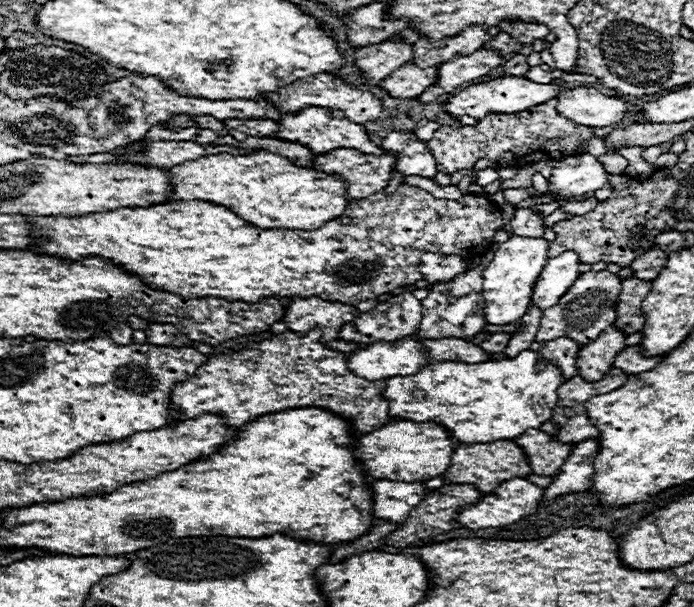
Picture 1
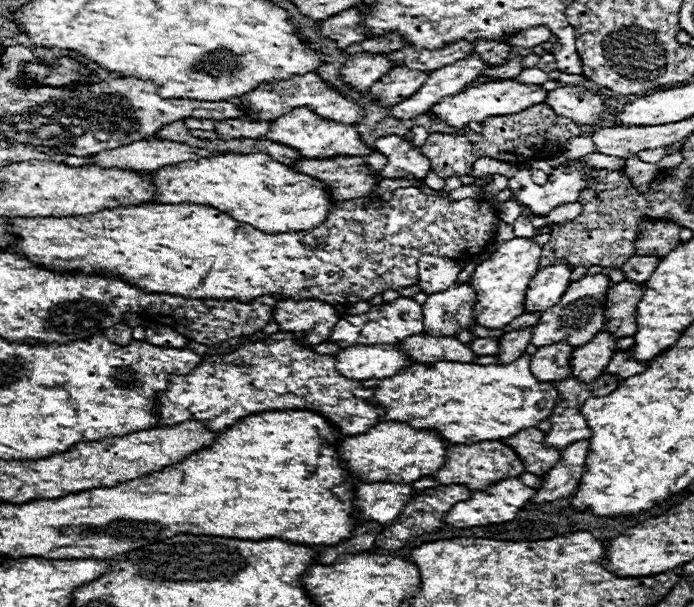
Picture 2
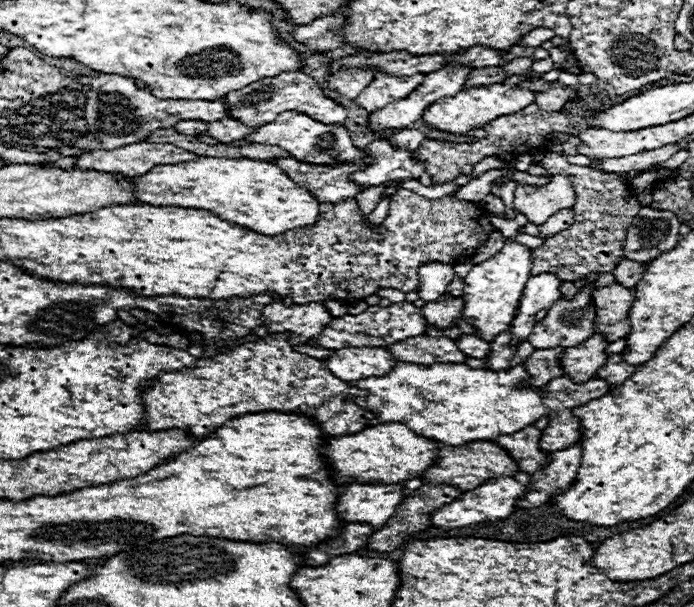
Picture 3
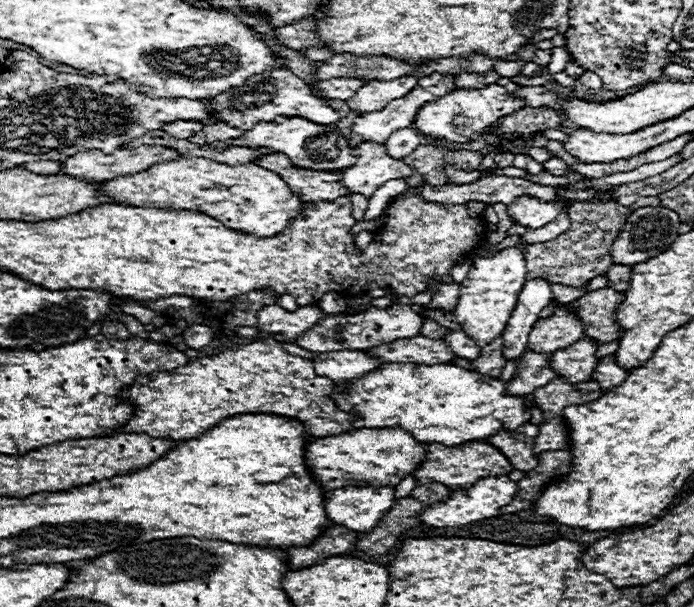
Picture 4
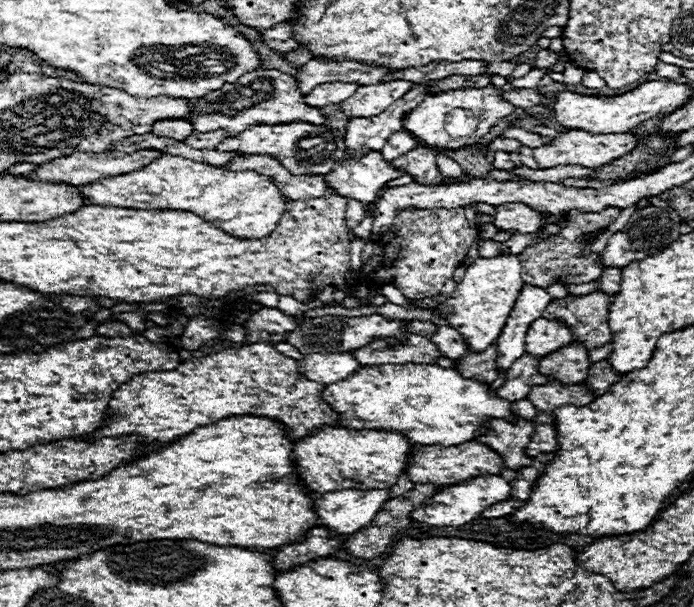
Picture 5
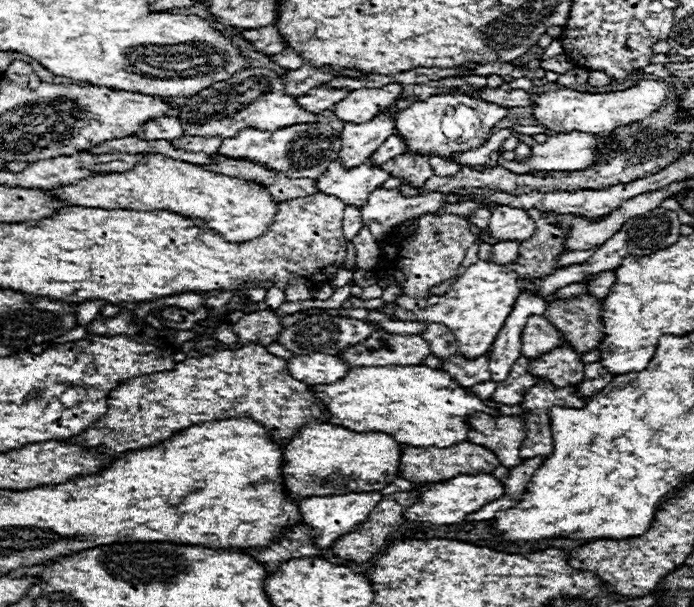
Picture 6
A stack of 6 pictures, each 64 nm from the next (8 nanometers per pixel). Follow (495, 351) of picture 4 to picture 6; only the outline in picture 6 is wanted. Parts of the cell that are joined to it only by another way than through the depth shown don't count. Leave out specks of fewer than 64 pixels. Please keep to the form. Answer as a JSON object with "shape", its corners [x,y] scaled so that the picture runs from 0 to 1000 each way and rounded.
{"shape":[[[648,586],[648,590],[637,593],[634,610],[646,613],[669,639],[677,639],[677,636],[683,636],[689,629],[706,626],[703,590],[671,593],[671,590],[663,590],[663,586]]]}

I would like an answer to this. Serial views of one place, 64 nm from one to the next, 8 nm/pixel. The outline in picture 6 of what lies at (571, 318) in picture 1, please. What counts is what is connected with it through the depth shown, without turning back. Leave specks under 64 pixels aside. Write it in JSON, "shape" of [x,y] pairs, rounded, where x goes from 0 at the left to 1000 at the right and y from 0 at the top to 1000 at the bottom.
{"shape":[[[767,521],[752,544],[752,586],[775,590],[810,567],[810,550],[784,524]]]}

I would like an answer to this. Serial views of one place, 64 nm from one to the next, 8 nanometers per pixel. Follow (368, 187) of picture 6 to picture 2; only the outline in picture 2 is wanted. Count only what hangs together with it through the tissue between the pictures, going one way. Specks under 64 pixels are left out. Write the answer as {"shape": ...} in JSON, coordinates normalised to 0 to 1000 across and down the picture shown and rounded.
{"shape":[[[576,224],[545,227],[539,247],[556,257],[550,293],[611,293],[620,280],[620,264],[605,254],[605,244],[591,241]]]}

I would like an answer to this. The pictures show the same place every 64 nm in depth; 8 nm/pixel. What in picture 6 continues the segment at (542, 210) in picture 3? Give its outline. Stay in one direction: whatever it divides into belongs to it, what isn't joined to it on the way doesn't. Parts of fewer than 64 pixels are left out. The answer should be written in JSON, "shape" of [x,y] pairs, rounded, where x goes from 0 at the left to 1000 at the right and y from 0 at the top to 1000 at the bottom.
{"shape":[[[720,339],[709,349],[703,382],[709,392],[718,392],[720,399],[755,399],[769,386],[772,372],[761,359],[761,353],[752,343],[738,339]]]}

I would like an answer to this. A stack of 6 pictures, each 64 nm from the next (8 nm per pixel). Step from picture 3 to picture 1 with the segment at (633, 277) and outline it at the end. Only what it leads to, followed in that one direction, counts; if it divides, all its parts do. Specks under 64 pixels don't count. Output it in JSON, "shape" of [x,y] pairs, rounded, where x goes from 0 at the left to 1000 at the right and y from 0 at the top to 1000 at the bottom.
{"shape":[[[939,409],[931,418],[911,428],[911,435],[908,435],[908,442],[914,448],[911,455],[922,458],[922,461],[942,461],[948,455],[948,448],[957,442],[960,428],[963,428],[963,418],[957,418],[948,409]]]}

